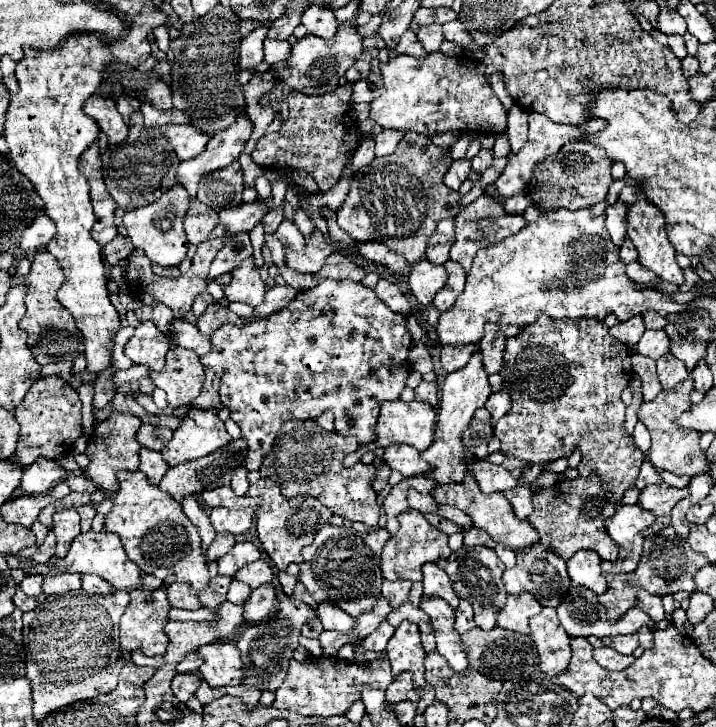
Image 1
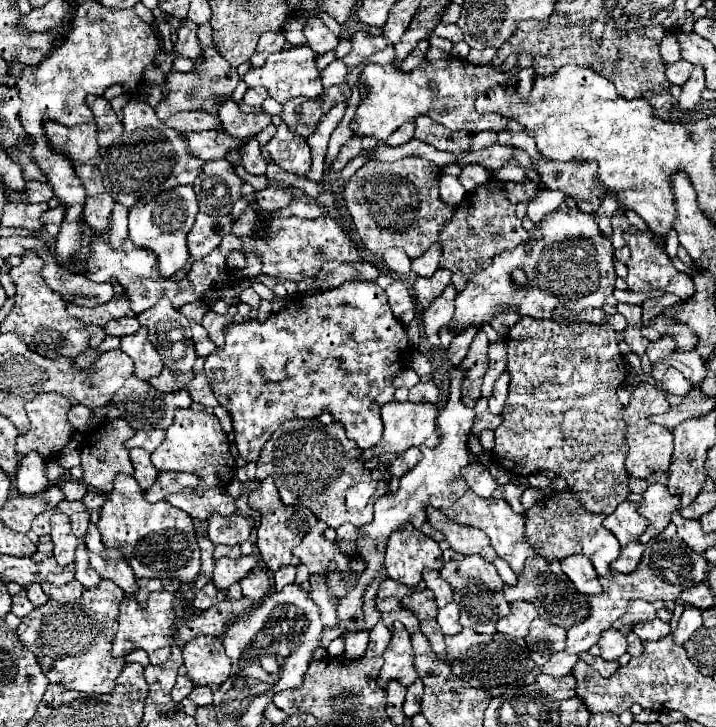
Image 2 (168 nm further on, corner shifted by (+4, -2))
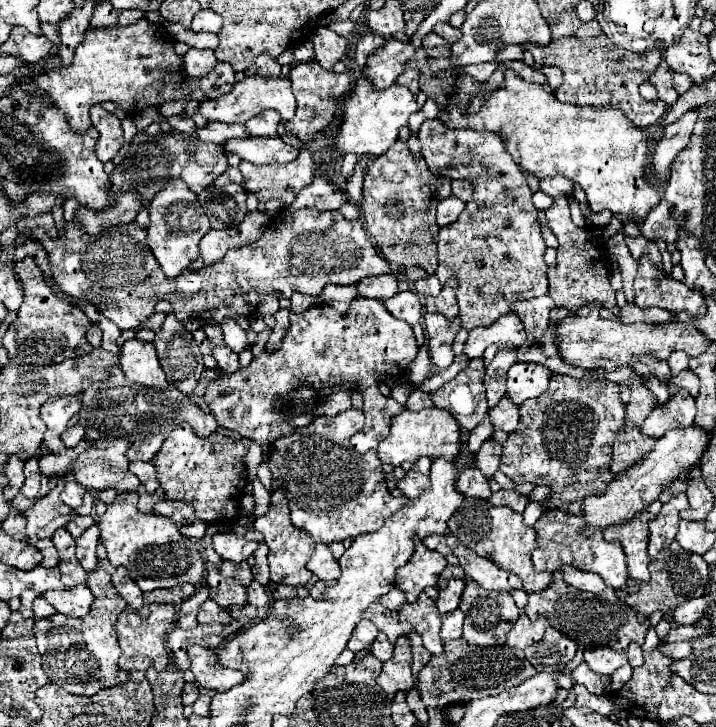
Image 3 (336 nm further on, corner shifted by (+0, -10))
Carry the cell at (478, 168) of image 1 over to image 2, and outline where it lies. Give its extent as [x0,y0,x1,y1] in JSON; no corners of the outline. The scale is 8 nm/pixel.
[458,164,488,192]

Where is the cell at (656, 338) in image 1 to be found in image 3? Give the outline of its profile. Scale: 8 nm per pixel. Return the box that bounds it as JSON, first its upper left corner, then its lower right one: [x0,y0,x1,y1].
[666,352,688,376]

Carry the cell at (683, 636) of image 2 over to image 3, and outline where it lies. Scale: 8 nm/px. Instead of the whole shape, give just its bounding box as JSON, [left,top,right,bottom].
[660,640,692,660]

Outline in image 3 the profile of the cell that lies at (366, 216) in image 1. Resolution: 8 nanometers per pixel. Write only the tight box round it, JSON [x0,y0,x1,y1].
[360,142,436,274]

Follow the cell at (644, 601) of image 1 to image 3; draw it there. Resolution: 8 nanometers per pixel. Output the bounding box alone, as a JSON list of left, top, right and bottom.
[524,570,650,650]

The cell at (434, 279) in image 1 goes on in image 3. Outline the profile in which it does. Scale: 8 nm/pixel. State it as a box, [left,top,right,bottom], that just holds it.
[426,280,458,320]

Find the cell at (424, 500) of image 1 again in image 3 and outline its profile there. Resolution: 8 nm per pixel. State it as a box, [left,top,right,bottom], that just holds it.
[446,534,522,592]

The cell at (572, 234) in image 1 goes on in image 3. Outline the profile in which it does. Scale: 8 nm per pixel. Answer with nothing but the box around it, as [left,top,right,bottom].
[546,196,614,312]

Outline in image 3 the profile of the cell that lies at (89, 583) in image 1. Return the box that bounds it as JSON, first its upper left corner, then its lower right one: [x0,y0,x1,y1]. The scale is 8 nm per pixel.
[76,524,100,574]

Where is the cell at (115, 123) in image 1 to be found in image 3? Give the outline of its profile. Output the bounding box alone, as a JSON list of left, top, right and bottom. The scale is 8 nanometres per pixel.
[90,104,124,162]

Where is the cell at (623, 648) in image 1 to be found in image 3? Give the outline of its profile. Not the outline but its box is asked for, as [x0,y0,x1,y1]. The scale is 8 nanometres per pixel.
[584,646,628,676]

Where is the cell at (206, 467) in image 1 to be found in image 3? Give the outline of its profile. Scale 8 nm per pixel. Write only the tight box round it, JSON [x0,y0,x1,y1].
[138,486,166,512]

